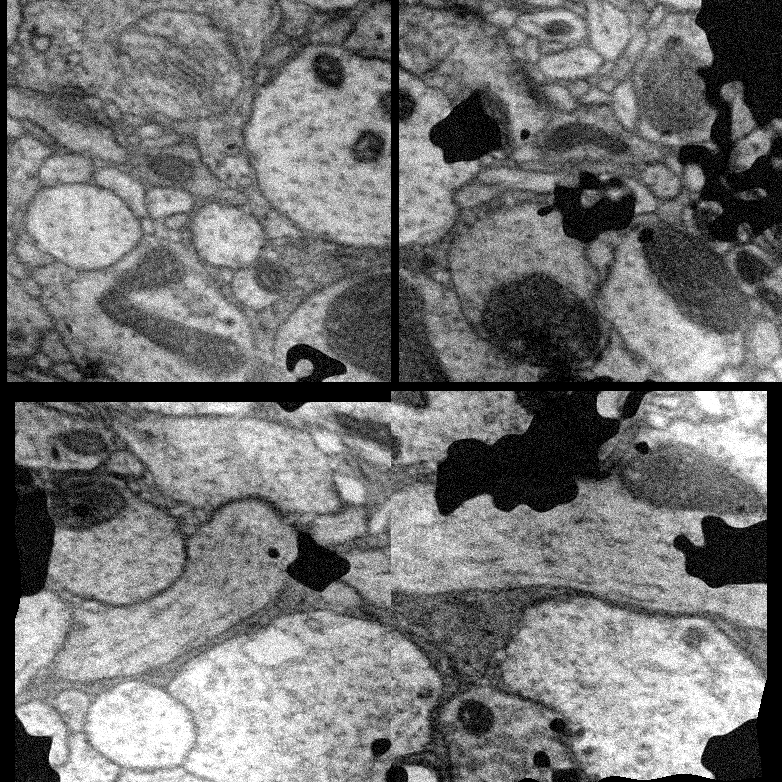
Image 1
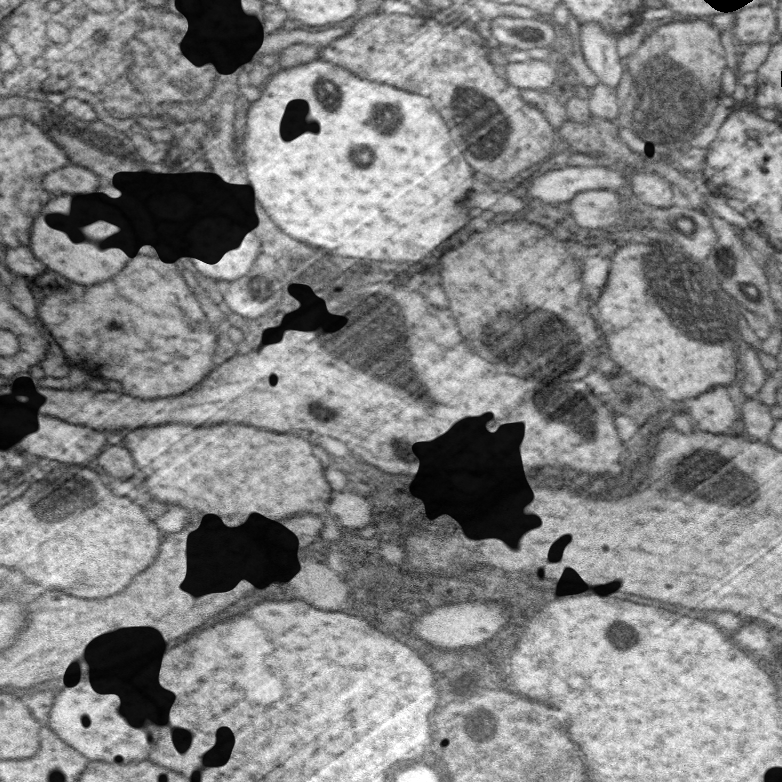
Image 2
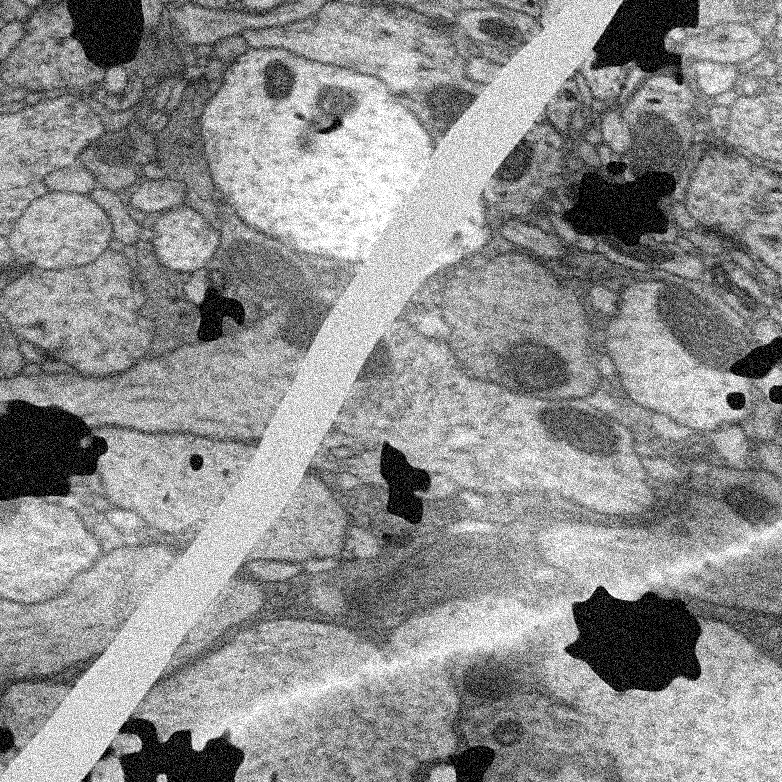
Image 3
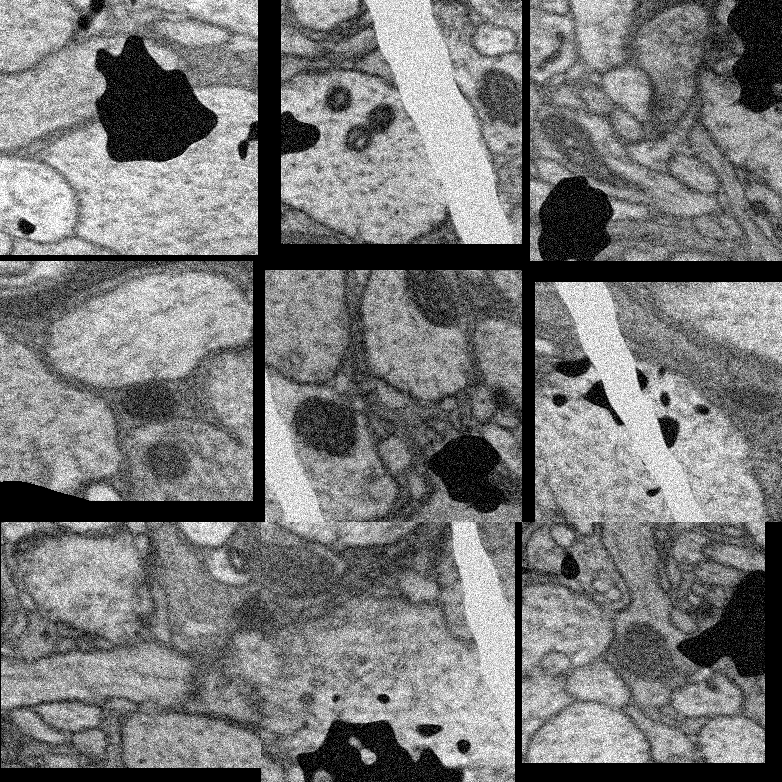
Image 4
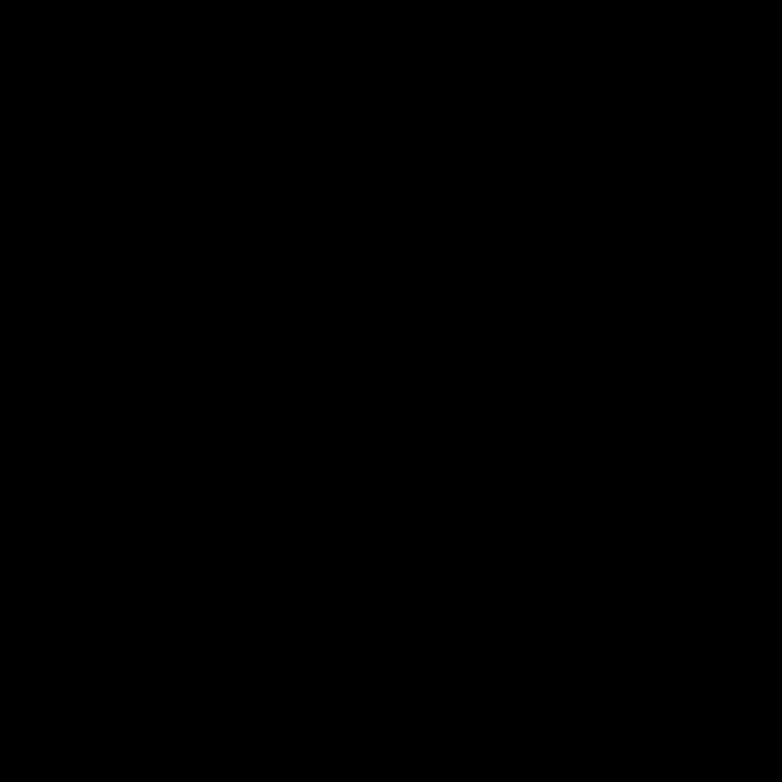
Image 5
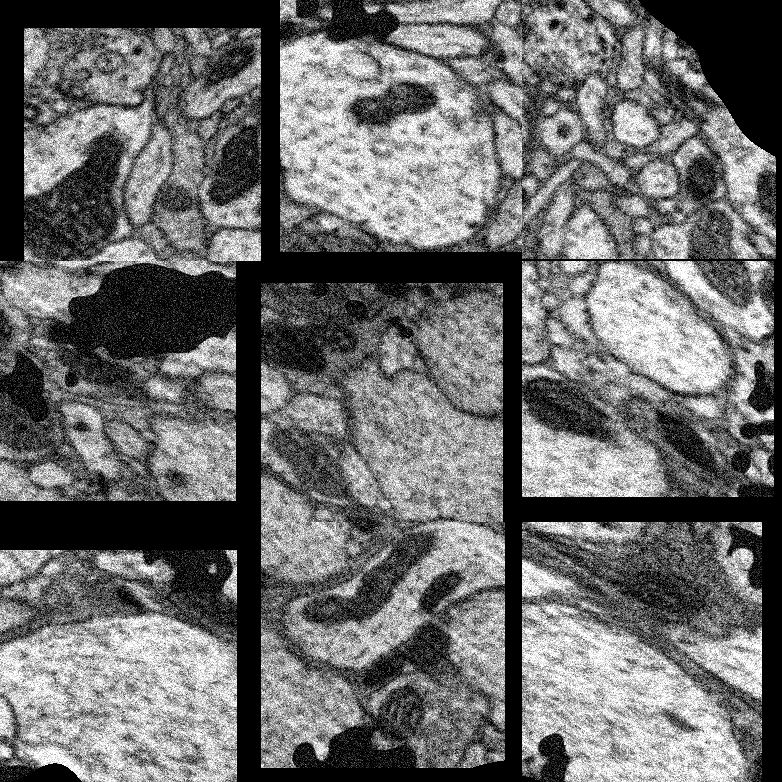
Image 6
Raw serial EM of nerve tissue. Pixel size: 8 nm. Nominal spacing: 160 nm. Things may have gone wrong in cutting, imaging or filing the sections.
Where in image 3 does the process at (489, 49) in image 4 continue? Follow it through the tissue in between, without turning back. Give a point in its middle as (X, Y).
(484, 70)

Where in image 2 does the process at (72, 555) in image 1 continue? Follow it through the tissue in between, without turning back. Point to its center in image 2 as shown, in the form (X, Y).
(69, 533)

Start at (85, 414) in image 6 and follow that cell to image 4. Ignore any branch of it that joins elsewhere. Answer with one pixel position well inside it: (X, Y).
(33, 726)

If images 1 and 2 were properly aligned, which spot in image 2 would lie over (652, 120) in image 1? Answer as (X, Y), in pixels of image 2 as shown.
(644, 130)

